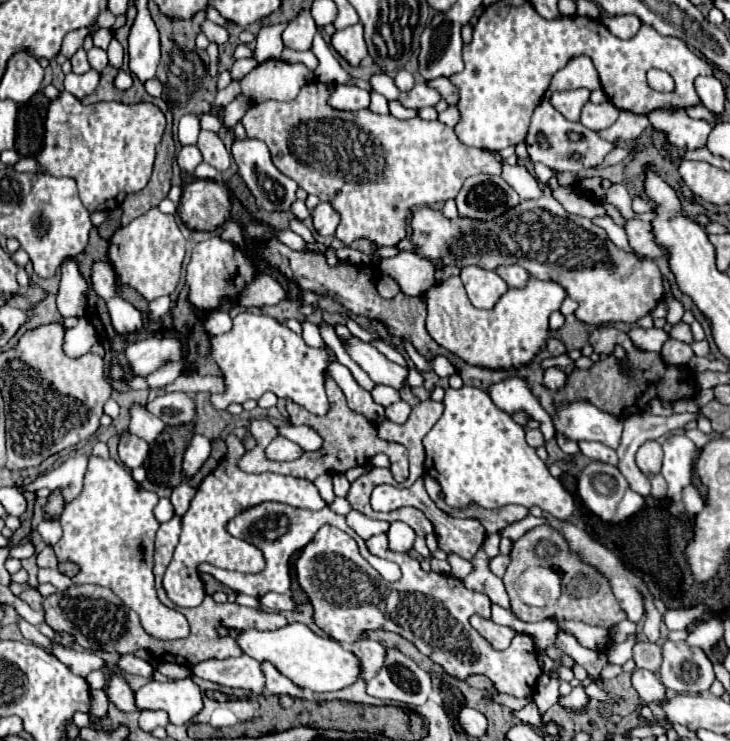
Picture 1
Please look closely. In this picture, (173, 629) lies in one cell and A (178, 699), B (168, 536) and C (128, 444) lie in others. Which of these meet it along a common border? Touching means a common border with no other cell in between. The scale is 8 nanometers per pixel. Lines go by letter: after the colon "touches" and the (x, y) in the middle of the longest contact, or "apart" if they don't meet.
A: apart
B: touches (154, 576)
C: touches (124, 466)

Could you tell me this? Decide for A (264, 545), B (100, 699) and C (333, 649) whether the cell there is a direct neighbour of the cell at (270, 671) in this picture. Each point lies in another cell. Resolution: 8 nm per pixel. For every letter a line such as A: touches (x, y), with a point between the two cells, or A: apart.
A: apart
B: apart
C: touches (285, 676)

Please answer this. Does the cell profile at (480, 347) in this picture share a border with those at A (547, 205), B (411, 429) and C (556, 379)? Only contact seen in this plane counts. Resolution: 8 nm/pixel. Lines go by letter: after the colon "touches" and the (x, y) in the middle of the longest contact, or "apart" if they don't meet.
A: touches (551, 280)
B: apart
C: apart

